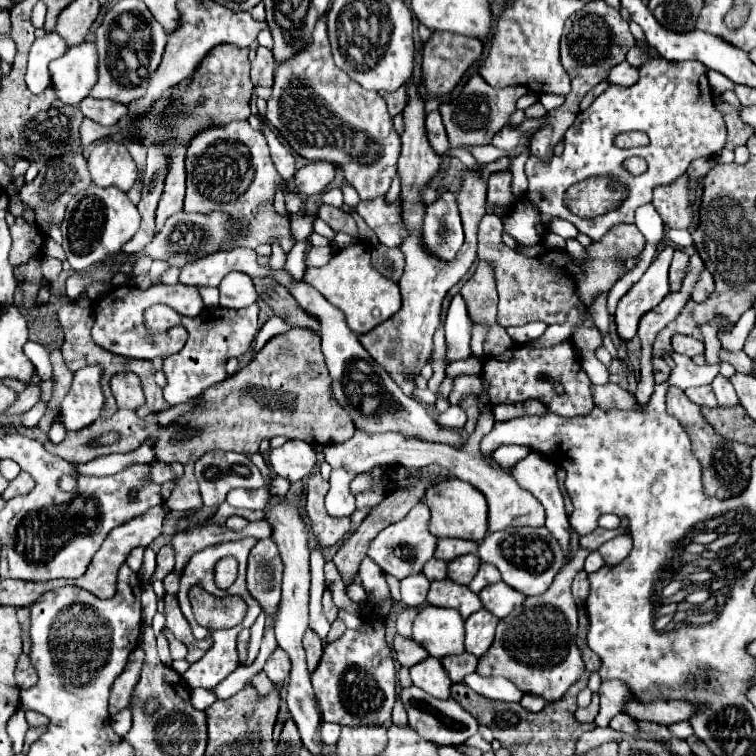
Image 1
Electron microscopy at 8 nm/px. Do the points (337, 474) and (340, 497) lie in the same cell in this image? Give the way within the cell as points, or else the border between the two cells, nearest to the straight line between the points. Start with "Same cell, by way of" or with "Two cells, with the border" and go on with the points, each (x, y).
Same cell, by way of (337, 486)

